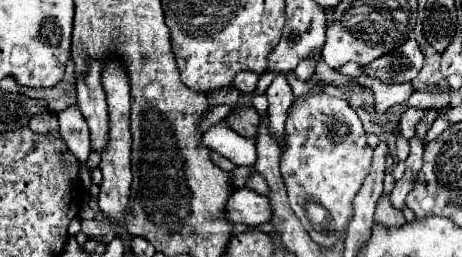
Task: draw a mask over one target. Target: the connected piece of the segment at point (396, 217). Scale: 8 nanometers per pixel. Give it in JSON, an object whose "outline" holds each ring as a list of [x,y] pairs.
{"outline":[[[380,198],[378,200],[374,220],[380,222],[382,226],[386,226],[386,228],[398,228],[398,226],[404,226],[406,224],[402,212],[396,212],[396,208],[392,208],[390,198]]]}

